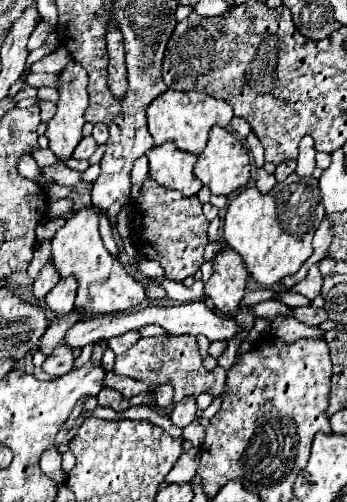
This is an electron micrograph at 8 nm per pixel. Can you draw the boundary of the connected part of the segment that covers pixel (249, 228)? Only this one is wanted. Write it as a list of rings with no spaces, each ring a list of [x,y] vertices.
[[[291,173],[269,193],[261,193],[257,187],[241,189],[227,207],[223,237],[229,247],[243,257],[249,275],[257,283],[269,287],[279,283],[283,277],[297,273],[309,259],[313,253],[311,239],[323,217],[325,209],[321,207],[317,179],[299,177],[297,181],[297,173]]]

